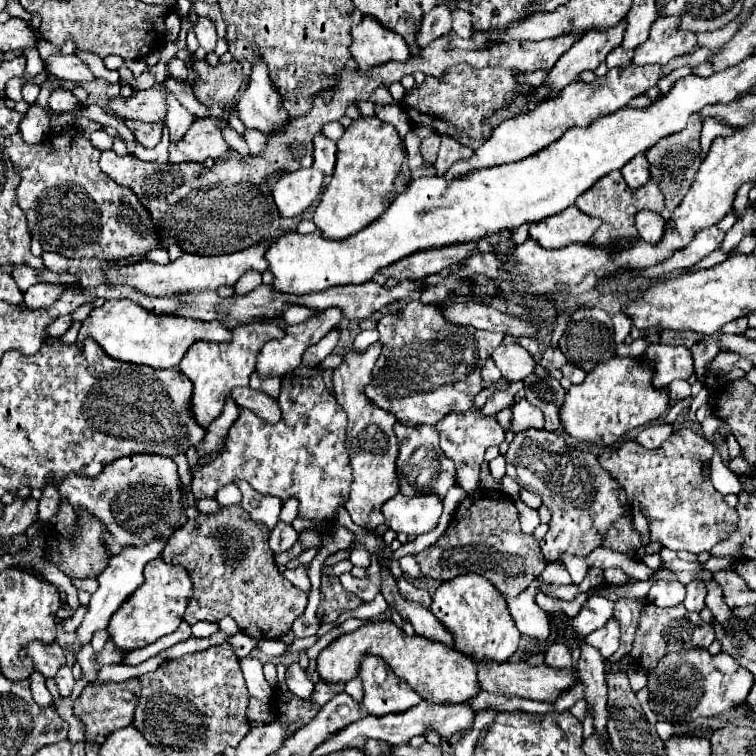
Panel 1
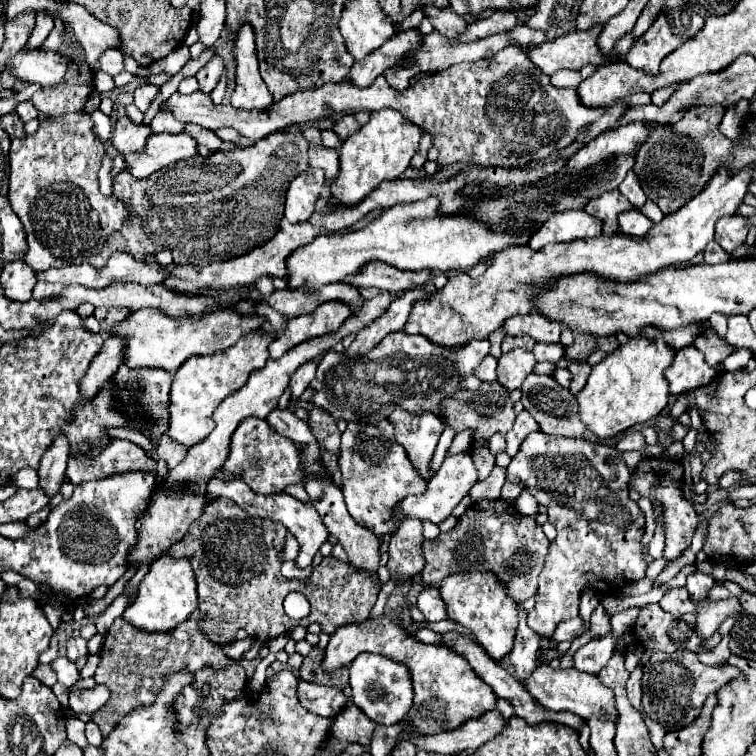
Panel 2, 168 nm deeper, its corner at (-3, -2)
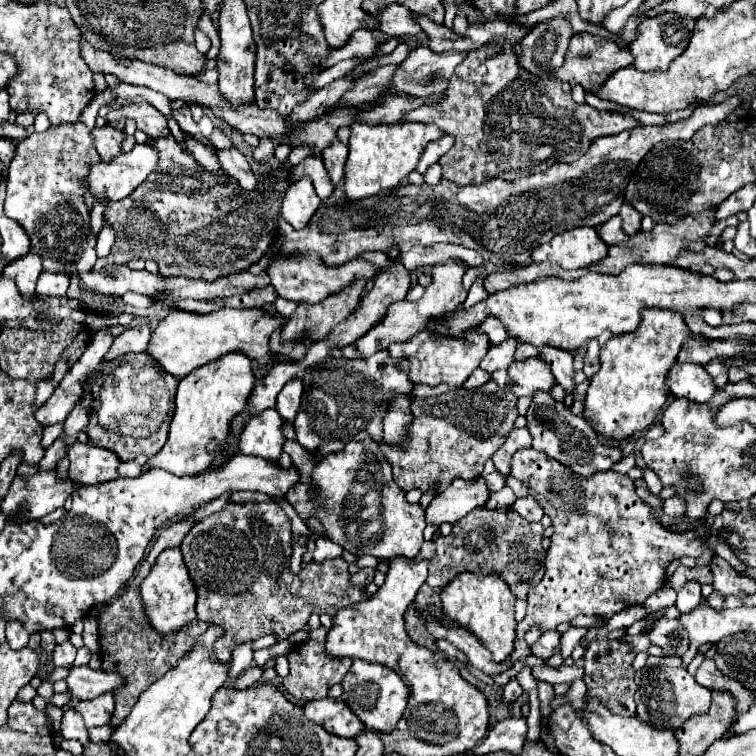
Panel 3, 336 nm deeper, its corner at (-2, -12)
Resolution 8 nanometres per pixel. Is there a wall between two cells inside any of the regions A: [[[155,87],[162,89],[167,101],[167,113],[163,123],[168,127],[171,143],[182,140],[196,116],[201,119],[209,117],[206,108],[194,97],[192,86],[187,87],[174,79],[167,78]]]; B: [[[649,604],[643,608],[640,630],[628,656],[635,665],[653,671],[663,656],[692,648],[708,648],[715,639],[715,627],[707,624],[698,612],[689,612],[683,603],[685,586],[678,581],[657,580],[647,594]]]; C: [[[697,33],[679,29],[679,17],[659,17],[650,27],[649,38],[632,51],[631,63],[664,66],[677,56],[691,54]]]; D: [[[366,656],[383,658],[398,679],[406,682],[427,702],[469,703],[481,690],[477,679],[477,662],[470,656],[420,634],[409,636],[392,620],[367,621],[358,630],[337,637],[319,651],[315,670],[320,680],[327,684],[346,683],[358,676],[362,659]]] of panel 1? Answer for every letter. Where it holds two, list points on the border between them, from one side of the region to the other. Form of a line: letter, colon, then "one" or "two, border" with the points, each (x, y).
A: two, border (164, 82), (163, 84), (195, 116)
B: two, border (649, 603), (658, 606), (672, 606), (682, 603)
C: one
D: one

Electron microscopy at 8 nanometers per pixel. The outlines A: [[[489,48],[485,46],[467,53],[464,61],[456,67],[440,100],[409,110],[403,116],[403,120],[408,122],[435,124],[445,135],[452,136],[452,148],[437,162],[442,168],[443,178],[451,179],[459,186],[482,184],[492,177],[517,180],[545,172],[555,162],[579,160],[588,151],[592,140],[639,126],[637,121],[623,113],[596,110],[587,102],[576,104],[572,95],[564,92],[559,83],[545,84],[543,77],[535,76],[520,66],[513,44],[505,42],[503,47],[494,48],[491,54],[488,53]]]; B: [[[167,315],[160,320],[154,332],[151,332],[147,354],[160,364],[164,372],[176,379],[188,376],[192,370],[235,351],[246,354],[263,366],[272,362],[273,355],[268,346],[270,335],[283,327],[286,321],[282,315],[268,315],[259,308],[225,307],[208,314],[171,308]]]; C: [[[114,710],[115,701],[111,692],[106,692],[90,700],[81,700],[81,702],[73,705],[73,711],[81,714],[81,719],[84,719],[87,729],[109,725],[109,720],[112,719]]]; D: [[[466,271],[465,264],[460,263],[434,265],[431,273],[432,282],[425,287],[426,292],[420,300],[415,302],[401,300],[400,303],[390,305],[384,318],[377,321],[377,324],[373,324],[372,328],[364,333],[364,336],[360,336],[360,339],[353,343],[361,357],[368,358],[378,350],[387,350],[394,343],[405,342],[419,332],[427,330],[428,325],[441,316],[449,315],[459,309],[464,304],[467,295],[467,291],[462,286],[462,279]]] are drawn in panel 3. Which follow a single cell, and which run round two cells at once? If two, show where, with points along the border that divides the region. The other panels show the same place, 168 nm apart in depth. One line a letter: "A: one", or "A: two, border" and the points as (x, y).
A: one
B: one
C: one
D: one

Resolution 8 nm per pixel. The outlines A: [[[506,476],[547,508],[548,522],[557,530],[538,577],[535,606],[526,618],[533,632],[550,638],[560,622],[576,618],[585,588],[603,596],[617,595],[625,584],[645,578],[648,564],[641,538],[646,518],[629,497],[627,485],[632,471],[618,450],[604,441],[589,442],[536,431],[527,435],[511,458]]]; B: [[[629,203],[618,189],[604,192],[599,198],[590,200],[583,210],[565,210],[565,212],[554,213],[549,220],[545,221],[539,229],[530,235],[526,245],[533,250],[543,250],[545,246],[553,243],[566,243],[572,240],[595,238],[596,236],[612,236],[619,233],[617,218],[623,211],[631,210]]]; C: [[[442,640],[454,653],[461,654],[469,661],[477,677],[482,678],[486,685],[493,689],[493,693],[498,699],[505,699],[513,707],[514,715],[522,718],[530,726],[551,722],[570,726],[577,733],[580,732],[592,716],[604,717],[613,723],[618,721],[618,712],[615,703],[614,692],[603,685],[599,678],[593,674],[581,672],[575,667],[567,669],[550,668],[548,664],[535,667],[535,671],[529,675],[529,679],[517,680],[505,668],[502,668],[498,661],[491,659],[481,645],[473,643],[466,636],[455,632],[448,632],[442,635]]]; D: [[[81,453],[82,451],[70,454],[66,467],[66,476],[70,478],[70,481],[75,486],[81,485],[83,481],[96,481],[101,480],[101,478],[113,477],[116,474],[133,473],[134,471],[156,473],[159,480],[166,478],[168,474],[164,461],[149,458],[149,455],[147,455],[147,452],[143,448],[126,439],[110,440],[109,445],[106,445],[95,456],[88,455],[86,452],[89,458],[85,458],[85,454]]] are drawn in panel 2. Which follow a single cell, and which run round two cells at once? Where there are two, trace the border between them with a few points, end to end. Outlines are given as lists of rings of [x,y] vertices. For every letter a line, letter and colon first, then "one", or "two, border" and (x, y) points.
A: one
B: two, border (584, 208), (600, 221), (602, 224), (602, 234)
C: two, border (522, 681), (521, 683), (524, 687), (545, 707), (554, 710), (573, 711), (584, 720)
D: one

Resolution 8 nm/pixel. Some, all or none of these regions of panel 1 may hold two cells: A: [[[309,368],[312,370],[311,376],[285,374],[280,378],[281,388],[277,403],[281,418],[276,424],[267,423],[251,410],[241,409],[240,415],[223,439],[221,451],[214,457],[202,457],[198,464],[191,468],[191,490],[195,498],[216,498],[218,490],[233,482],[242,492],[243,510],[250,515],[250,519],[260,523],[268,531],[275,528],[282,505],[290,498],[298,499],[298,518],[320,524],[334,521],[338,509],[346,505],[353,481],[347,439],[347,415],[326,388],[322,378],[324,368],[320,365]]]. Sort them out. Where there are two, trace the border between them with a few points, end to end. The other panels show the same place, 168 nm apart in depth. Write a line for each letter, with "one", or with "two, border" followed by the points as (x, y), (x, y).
A: two, border (235, 482), (237, 479), (243, 479), (257, 491), (274, 495), (283, 502)

